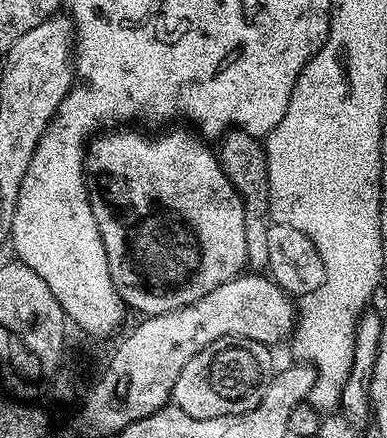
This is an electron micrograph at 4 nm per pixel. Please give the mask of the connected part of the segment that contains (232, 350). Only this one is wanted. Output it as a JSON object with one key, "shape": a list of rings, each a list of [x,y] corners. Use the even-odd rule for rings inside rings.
{"shape":[[[222,336],[205,350],[201,350],[189,362],[177,378],[171,391],[174,407],[185,410],[193,418],[221,418],[222,416],[241,416],[253,410],[265,398],[265,390],[271,384],[271,377],[277,371],[277,363],[271,357],[272,349],[256,340],[246,340],[243,336]]]}

